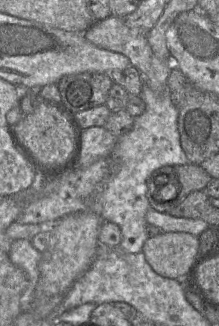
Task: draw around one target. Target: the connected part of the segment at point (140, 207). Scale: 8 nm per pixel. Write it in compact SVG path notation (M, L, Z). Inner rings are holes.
M143 81L141 98L145 102L145 111L134 119L132 129L119 137L119 140L110 154L105 159L93 163L84 170L66 173L57 178L58 189L51 195L44 197L26 207L19 216L17 222L20 224L42 224L47 221L58 221L63 217L84 210L93 210L98 213L104 222L111 222L120 227L122 240L119 250L124 254L141 253L143 245L149 238L146 214L151 209L147 198L147 180L156 170L164 166L187 165L189 160L184 153L178 131L178 109L173 104L168 92L164 94L155 93Z

